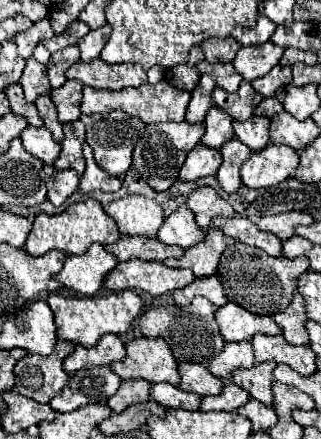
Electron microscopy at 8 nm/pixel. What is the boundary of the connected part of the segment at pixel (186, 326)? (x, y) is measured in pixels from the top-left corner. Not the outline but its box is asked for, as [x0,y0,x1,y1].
[140,297,226,365]

